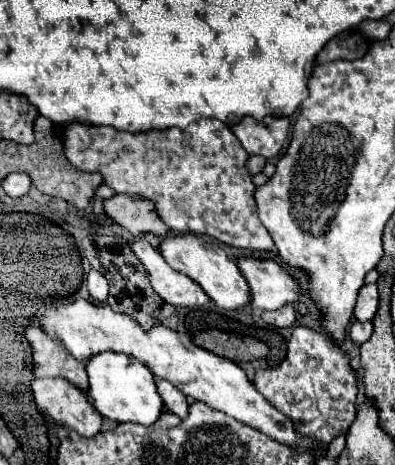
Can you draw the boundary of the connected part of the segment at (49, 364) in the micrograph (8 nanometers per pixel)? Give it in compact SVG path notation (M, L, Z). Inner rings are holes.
M39 327L25 329L25 339L33 349L33 375L35 377L63 377L81 391L87 391L87 373L83 361L71 357L61 345L51 341Z

